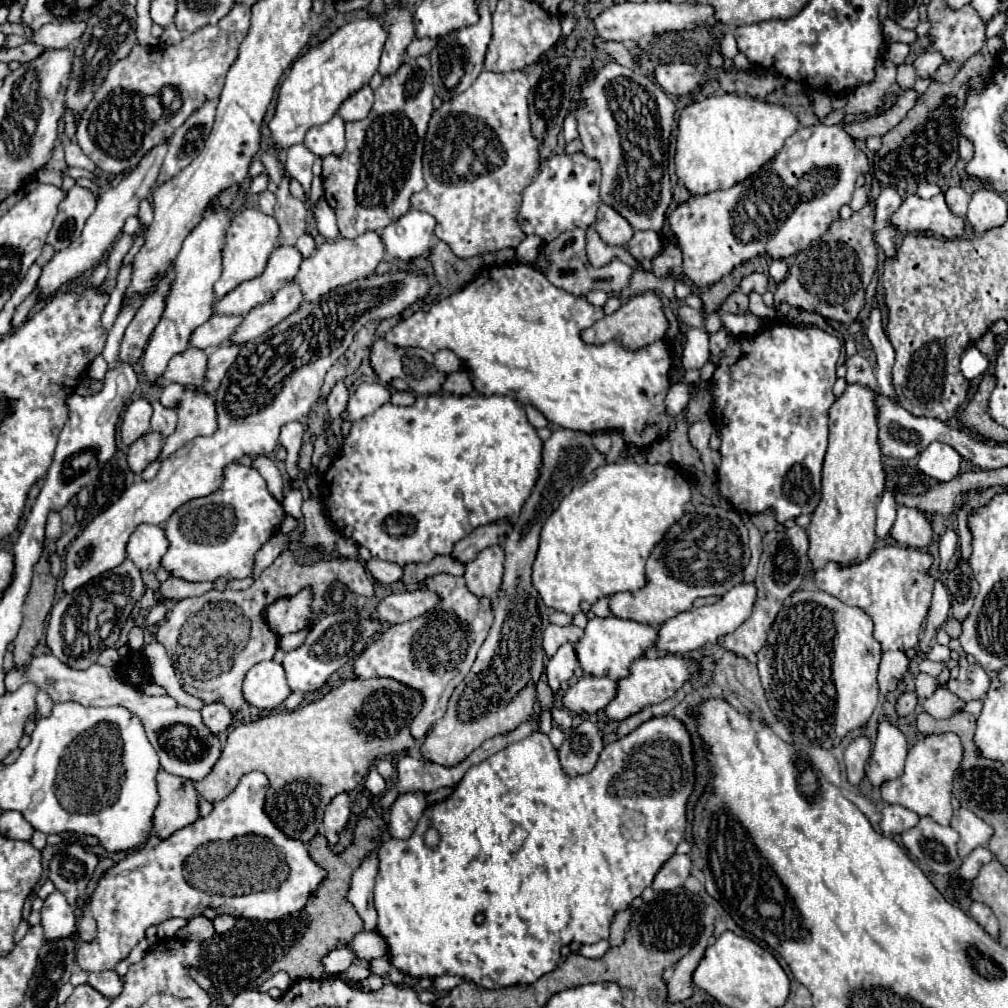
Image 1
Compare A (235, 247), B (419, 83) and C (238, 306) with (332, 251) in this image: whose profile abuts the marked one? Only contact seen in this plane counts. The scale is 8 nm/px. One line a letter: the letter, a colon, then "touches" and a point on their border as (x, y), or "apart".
A: apart
B: touches (359, 235)
C: touches (298, 269)

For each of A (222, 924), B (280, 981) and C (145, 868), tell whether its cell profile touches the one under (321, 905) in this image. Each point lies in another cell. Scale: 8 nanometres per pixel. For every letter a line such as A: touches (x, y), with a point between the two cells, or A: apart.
A: touches (227, 929)
B: touches (274, 974)
C: touches (308, 898)

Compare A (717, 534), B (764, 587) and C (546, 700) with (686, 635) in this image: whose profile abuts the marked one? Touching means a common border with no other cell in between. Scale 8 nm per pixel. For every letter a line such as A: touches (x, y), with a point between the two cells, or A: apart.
A: touches (674, 615)
B: touches (746, 618)
C: apart

